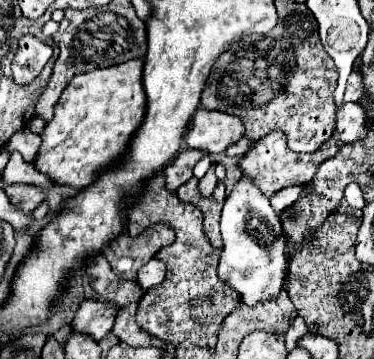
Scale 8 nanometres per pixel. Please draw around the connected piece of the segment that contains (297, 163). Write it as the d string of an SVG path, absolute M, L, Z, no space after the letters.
M271 131L269 135L265 135L263 139L259 139L253 149L249 149L241 159L239 159L239 169L243 175L251 177L255 187L261 189L261 193L265 197L275 195L277 191L285 189L285 187L293 187L293 185L305 185L313 181L313 175L317 173L319 165L327 159L331 159L333 155L337 155L339 145L337 141L331 137L325 141L323 147L319 147L313 153L295 153L287 147L287 139L285 135L281 135L279 131Z

